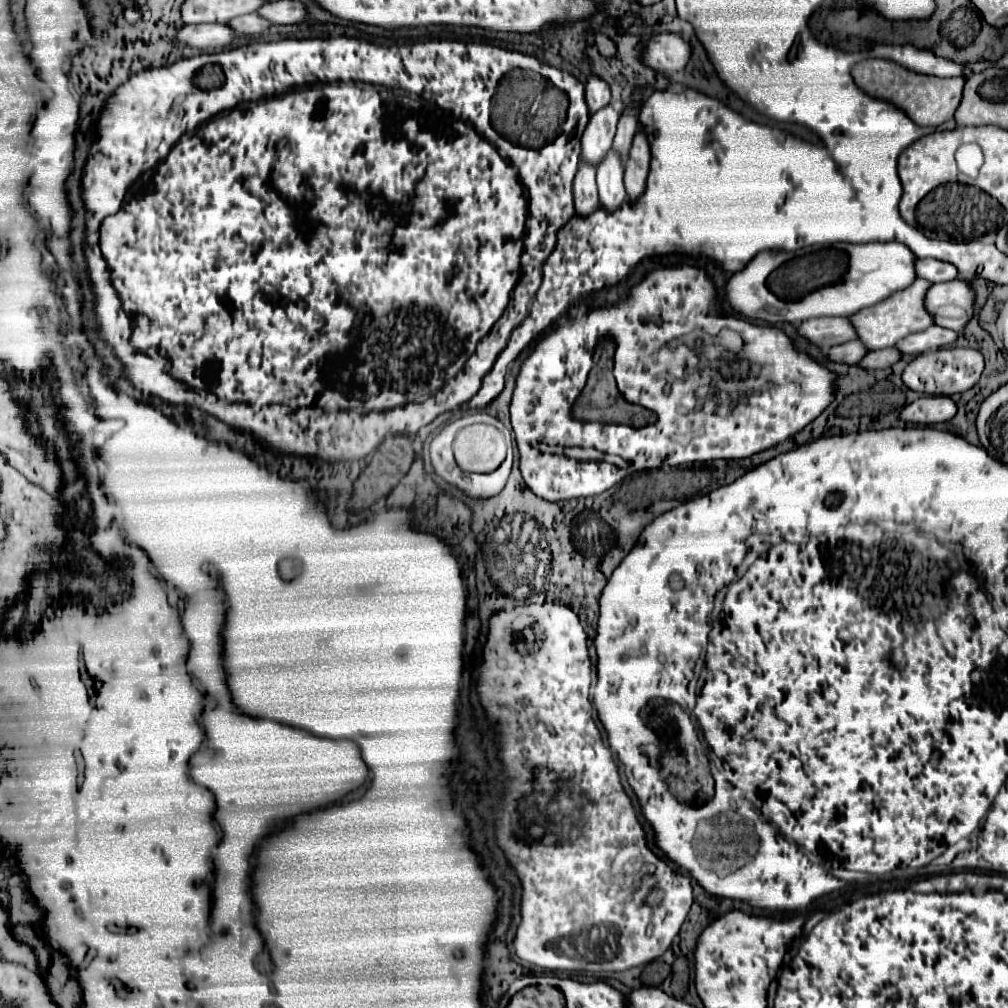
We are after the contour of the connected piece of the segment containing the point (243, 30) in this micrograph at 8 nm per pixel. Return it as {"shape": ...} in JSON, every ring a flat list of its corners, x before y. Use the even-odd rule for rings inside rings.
{"shape":[[255,12,247,14,247,16,239,16,239,18,235,18,227,24,241,36,257,36,257,34,263,34,269,28,269,22]]}

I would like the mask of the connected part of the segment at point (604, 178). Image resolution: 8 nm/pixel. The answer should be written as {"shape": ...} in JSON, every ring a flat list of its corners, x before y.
{"shape":[[613,150,605,156,605,160,597,168,597,188,599,188,601,206,607,212,615,212,627,200,623,186,621,158]]}

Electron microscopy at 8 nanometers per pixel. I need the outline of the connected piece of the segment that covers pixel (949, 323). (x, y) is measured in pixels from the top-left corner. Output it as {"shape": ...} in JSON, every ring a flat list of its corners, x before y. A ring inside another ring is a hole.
{"shape":[[965,280,931,284,925,294,925,308,937,326,961,332,973,316,973,290]]}

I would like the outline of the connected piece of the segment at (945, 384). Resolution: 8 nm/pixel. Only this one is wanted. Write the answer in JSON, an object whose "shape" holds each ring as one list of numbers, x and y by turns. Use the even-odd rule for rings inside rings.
{"shape":[[939,348,927,354,915,356,907,365,902,380,904,384,915,392,931,394,931,396,953,396,971,390,985,368,983,354,973,348]]}

